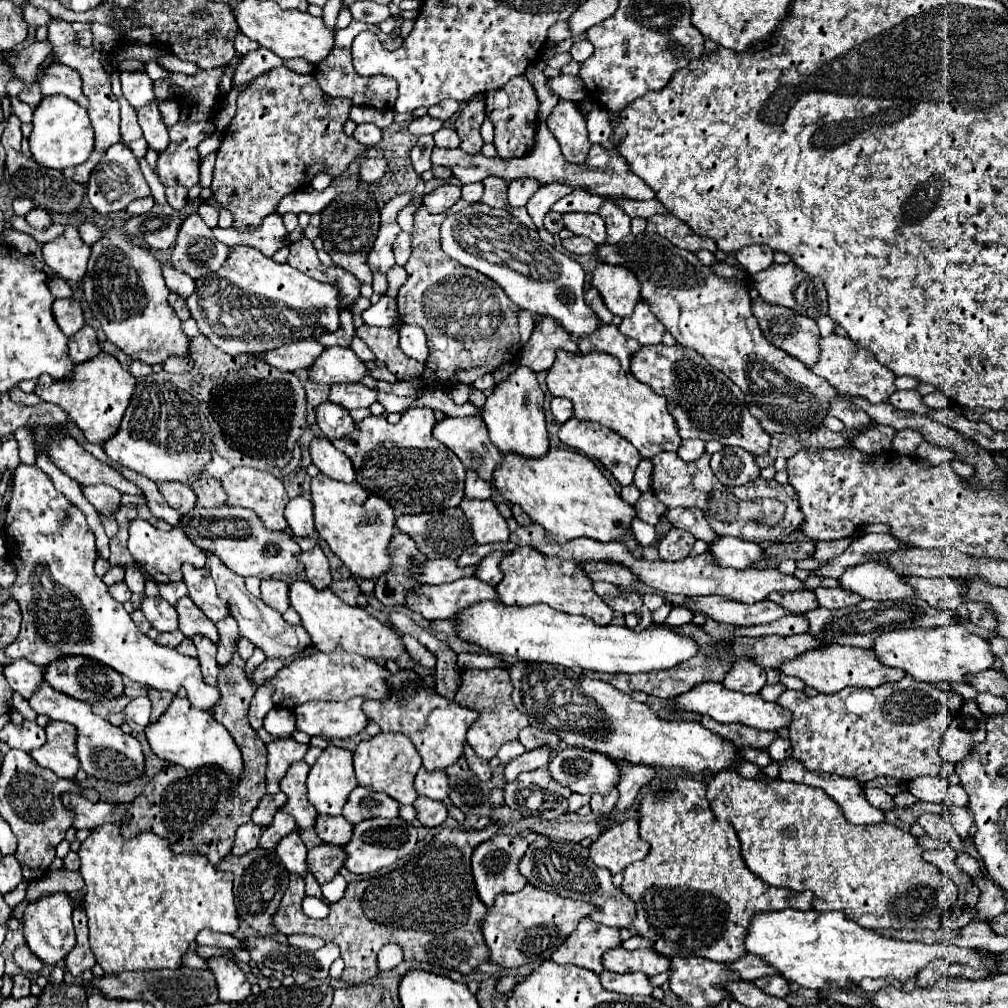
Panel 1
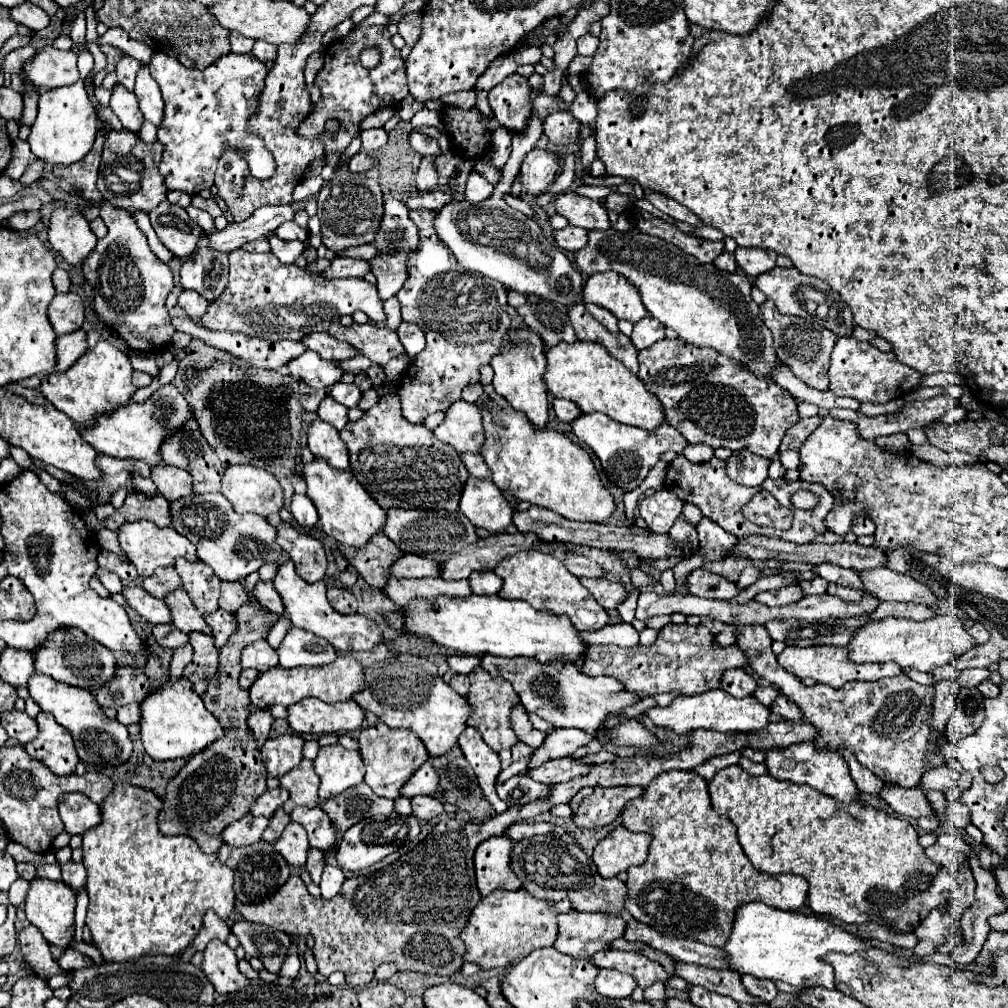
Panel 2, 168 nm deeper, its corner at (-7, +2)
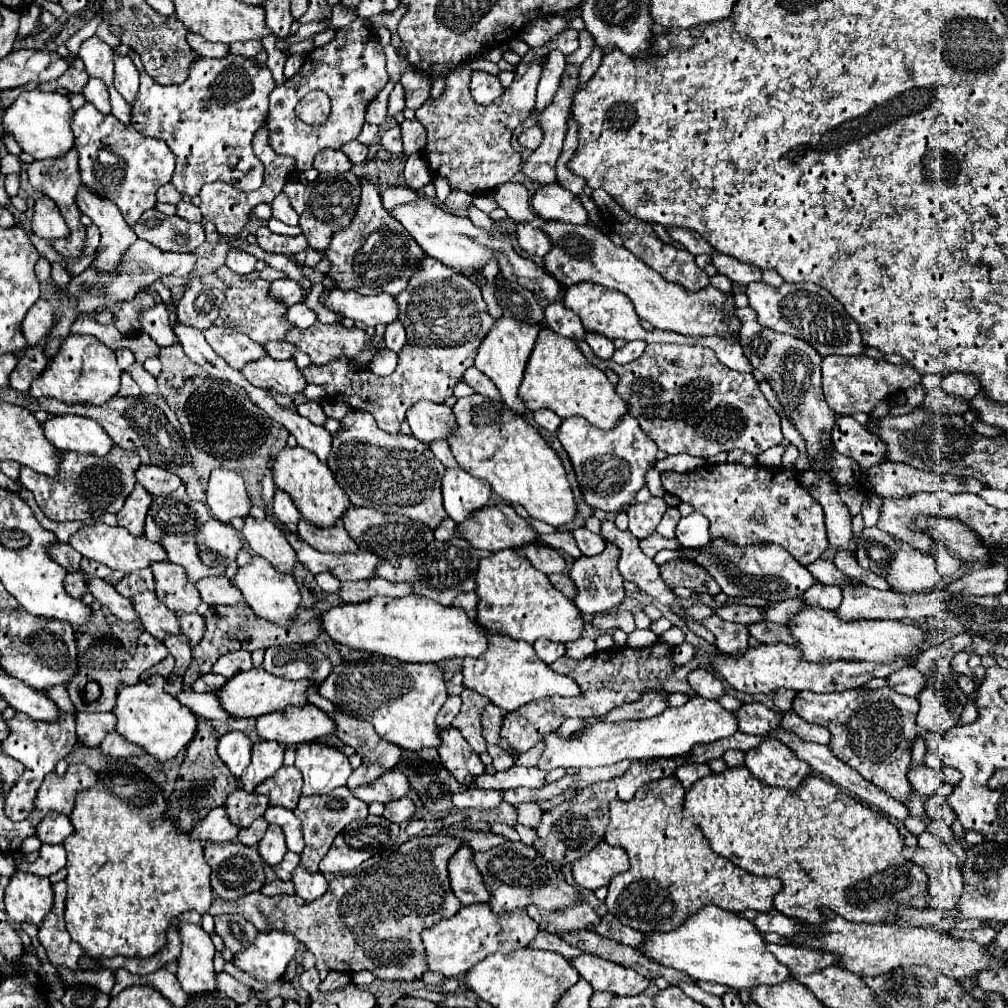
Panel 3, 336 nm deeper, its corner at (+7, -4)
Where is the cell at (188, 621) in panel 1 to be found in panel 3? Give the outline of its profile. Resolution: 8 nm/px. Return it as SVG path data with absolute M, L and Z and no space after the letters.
M142 592L134 596L132 604L140 616L144 630L150 632L154 638L164 640L168 634L182 634L176 614L168 610L154 592Z

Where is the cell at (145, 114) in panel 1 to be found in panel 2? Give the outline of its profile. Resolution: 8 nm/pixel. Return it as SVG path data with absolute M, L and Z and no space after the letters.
M142 64L140 72L136 74L134 94L138 98L138 104L140 104L144 118L148 118L150 122L154 122L158 126L162 120L162 114L164 114L164 100L160 94L160 88L154 82L154 78L150 76L150 70L146 64Z

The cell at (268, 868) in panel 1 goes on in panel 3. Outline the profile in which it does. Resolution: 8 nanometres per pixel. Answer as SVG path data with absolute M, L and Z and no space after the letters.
M208 842L204 846L204 858L212 868L212 888L222 900L236 900L240 896L256 892L266 882L264 862L262 862L258 850L252 846L244 846L238 842L236 844L234 842L226 842L226 844Z

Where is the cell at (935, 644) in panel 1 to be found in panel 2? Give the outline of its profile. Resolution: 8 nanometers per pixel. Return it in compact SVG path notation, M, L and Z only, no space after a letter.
M934 616L922 622L908 618L884 618L860 626L852 640L848 642L848 656L856 664L866 662L896 662L902 668L916 668L920 672L930 672L934 666L950 662L954 656L964 654L974 648L972 636L962 628L962 622L956 616Z

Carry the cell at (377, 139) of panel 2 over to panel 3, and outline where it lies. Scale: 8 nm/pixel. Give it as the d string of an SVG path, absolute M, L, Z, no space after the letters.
M354 140L354 142L346 142L346 146L342 146L342 152L350 158L352 164L360 164L366 160L366 154L368 154L368 146Z

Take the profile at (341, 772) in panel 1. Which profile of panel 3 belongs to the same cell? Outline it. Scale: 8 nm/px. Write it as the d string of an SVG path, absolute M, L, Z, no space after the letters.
M310 742L296 750L296 768L304 776L302 794L328 794L338 786L346 786L352 766L348 758L328 744Z

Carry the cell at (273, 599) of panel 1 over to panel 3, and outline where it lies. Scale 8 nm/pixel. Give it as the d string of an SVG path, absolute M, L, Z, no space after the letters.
M214 576L214 578L202 578L198 584L200 596L206 604L238 604L238 602L246 602L242 592L230 582L230 578L226 576Z

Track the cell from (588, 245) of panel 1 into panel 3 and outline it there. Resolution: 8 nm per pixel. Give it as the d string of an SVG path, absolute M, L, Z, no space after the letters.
M518 224L518 242L528 254L534 254L540 258L552 250L550 236L544 230L532 228L528 224Z

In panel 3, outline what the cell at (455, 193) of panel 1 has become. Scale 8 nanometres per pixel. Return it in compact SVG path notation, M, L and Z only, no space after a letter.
M386 188L382 192L382 204L388 212L392 212L396 206L416 202L416 200L418 200L418 192L414 192L410 188Z

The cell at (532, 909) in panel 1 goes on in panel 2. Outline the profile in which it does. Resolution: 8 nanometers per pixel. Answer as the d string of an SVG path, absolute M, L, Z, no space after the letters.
M496 890L480 900L474 908L466 928L460 932L460 940L466 946L464 960L478 964L482 970L490 968L506 968L512 962L522 960L528 952L536 948L552 946L558 936L556 916L560 912L570 912L572 906L568 900L548 906L546 900L538 900L530 896L526 890Z

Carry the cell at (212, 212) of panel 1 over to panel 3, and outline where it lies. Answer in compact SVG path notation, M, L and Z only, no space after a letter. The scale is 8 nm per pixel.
M182 200L176 208L178 208L178 216L180 216L180 218L184 218L184 220L188 220L188 222L202 222L200 208L194 206L192 202L184 202L184 200Z

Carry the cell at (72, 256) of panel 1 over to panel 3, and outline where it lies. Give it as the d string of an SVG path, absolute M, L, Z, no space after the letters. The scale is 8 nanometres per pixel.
M46 196L36 200L34 218L32 218L32 232L38 238L44 238L48 242L70 236L70 230L62 218L58 206L54 206L54 202Z

